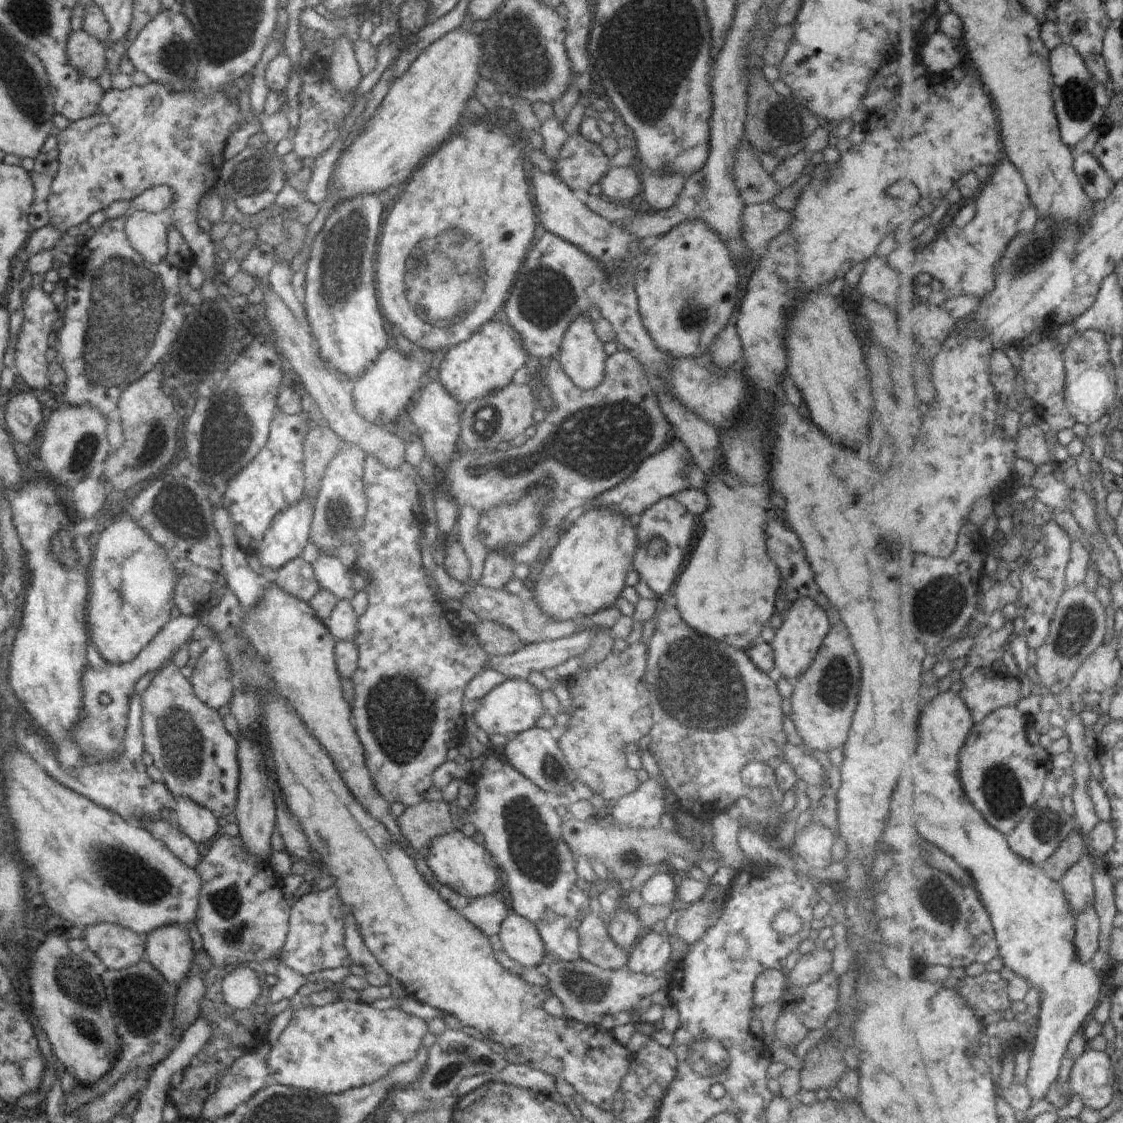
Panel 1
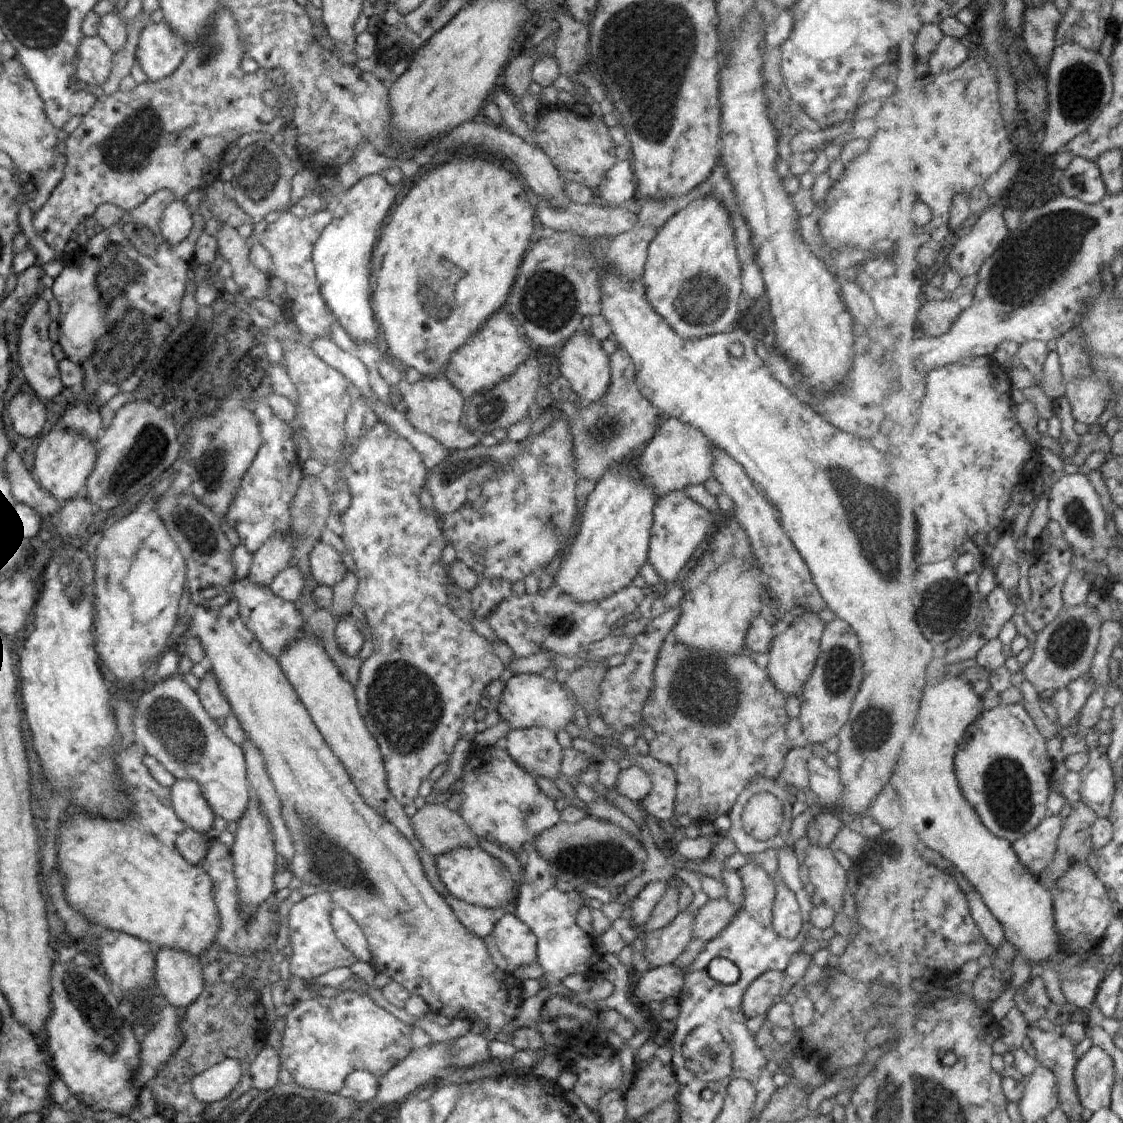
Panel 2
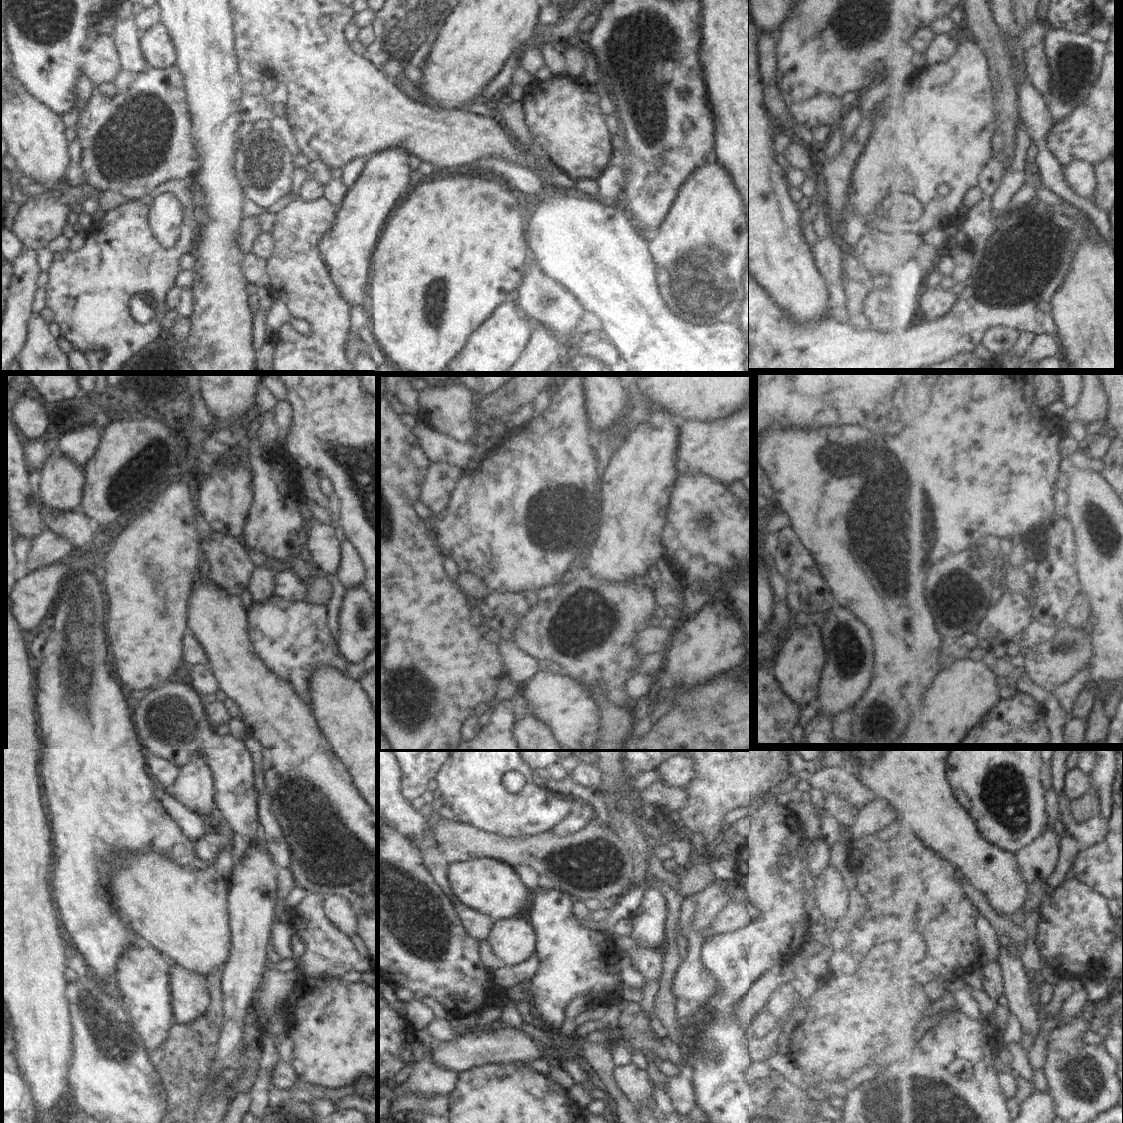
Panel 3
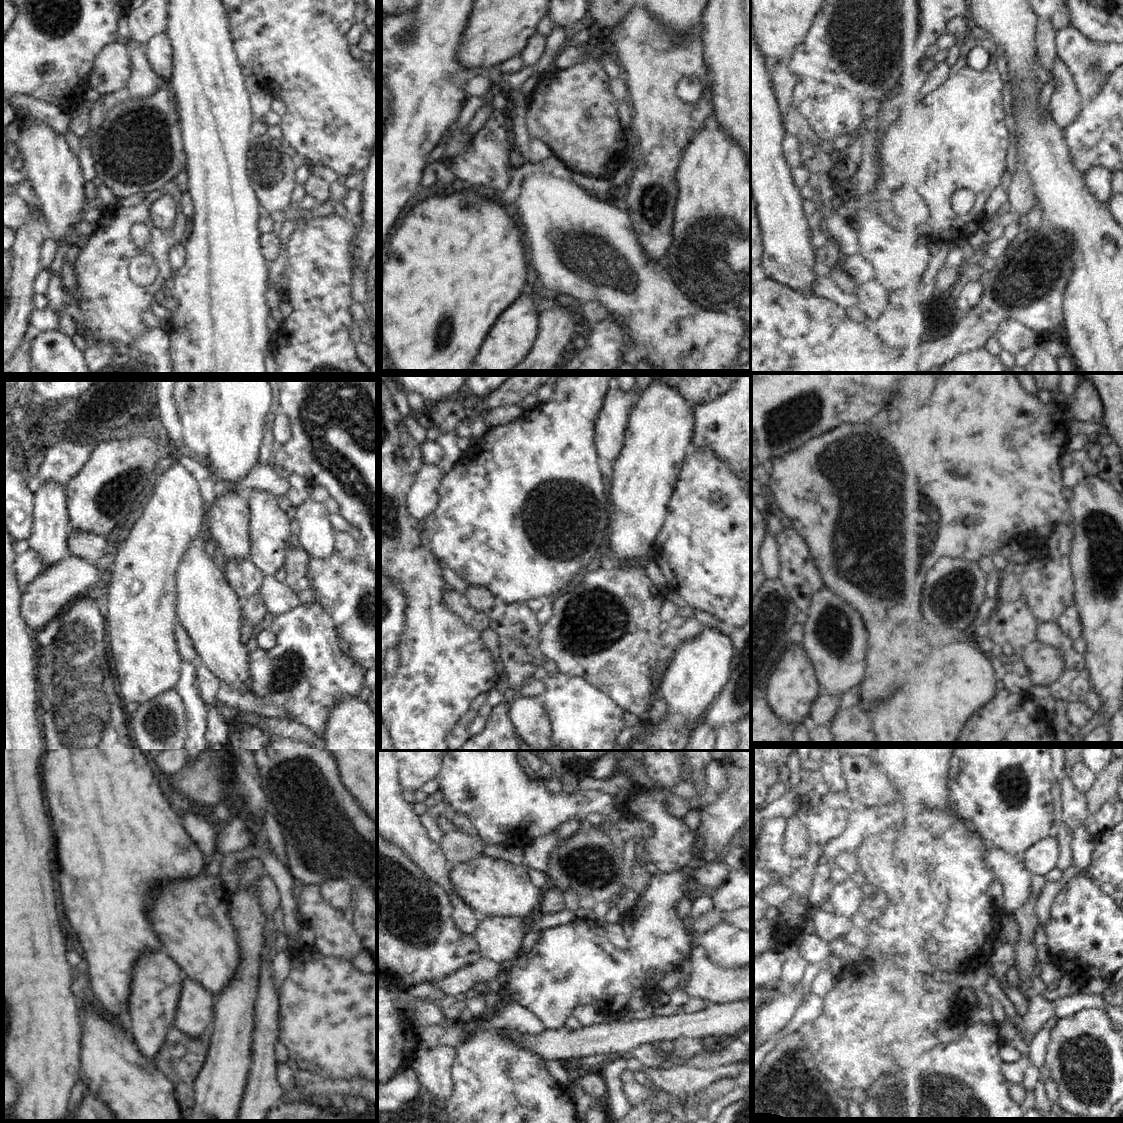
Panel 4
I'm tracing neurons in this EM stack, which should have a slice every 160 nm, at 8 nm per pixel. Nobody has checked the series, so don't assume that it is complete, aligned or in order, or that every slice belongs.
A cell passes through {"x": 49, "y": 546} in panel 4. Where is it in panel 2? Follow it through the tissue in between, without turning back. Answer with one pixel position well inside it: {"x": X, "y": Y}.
{"x": 64, "y": 460}

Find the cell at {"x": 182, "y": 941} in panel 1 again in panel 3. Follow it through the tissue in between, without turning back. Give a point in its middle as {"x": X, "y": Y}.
{"x": 190, "y": 997}

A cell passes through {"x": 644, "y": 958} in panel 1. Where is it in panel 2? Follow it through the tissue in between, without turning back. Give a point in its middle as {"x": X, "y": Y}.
{"x": 663, "y": 948}

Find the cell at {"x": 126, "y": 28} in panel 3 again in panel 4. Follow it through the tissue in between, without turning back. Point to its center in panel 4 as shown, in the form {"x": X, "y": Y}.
{"x": 143, "y": 82}

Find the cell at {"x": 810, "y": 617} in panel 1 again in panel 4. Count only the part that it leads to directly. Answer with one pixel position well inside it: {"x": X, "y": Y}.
{"x": 791, "y": 689}

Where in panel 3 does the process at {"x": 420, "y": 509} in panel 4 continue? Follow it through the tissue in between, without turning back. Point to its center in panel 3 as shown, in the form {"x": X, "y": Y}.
{"x": 435, "y": 491}

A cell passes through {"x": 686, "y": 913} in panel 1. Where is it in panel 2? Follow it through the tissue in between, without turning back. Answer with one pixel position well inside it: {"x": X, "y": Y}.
{"x": 710, "y": 920}

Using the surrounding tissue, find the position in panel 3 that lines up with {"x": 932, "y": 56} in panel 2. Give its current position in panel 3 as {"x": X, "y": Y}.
{"x": 922, "y": 49}

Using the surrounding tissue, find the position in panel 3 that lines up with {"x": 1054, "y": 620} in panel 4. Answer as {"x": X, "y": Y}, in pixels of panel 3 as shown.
{"x": 1059, "y": 622}

